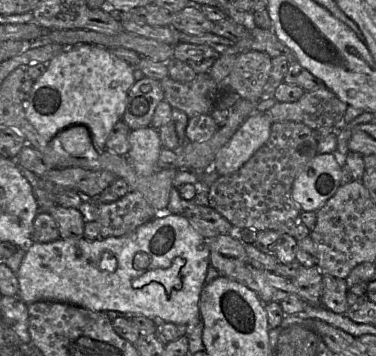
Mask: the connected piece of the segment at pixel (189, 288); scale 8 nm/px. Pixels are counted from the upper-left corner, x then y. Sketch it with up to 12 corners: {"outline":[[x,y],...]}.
{"outline":[[182,215],[30,243],[26,303],[187,326],[210,252]]}

